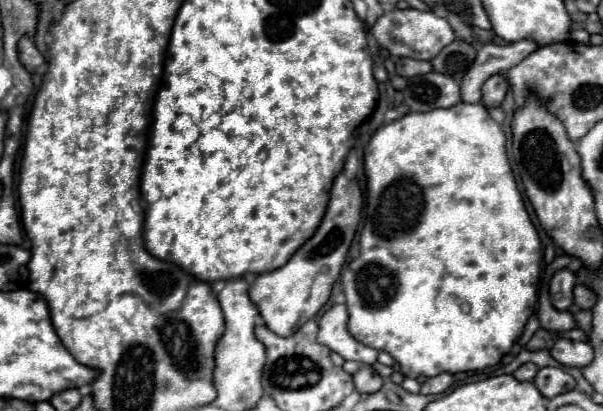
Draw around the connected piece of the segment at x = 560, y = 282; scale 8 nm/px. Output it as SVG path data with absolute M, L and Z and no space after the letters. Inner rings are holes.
M561 268L551 276L549 294L551 304L557 310L569 310L573 306L573 286L575 286L575 272Z

